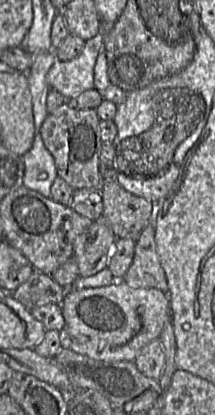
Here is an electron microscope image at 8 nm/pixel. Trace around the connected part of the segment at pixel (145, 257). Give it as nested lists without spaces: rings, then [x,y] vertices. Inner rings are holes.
[[[155,215],[135,243],[131,266],[121,279],[132,288],[155,288],[168,295],[168,284],[155,243]]]

